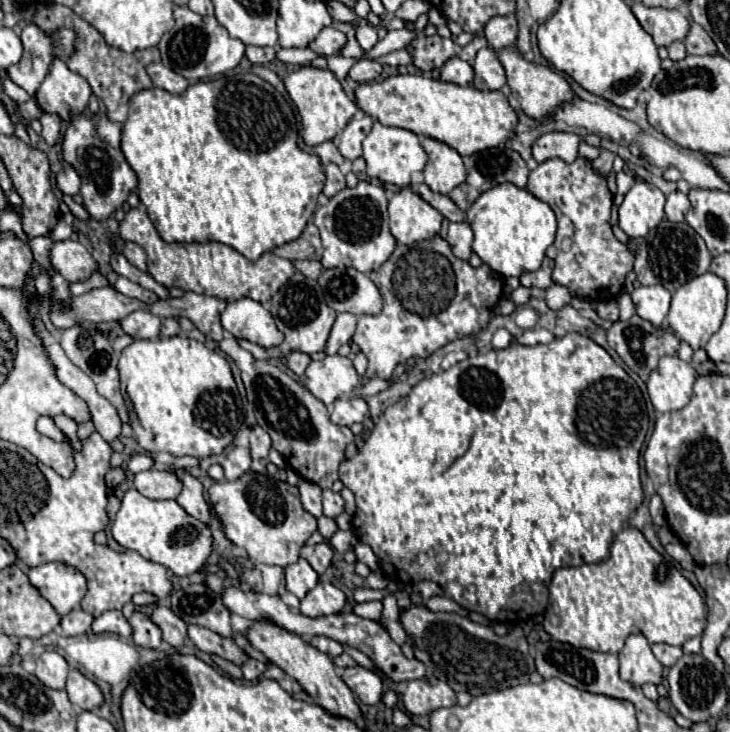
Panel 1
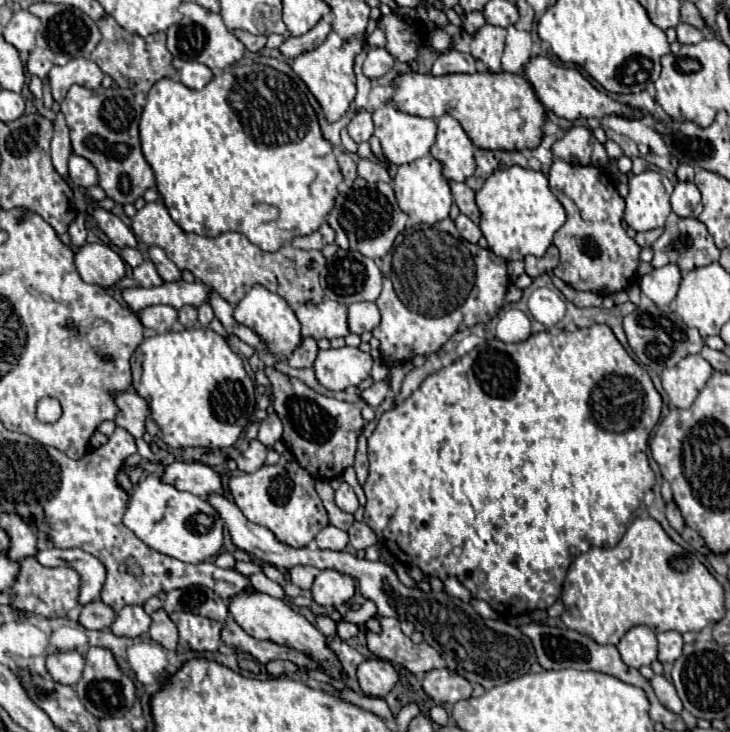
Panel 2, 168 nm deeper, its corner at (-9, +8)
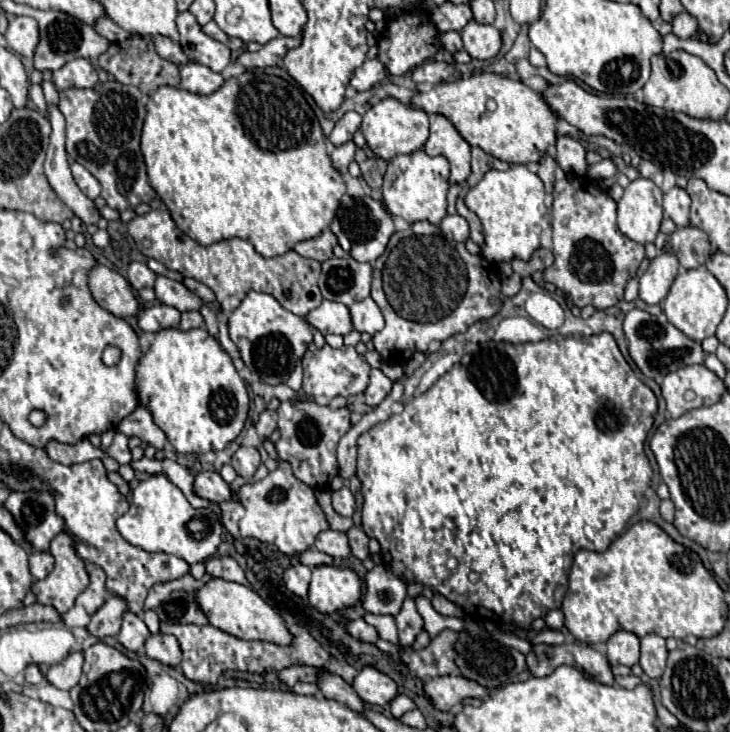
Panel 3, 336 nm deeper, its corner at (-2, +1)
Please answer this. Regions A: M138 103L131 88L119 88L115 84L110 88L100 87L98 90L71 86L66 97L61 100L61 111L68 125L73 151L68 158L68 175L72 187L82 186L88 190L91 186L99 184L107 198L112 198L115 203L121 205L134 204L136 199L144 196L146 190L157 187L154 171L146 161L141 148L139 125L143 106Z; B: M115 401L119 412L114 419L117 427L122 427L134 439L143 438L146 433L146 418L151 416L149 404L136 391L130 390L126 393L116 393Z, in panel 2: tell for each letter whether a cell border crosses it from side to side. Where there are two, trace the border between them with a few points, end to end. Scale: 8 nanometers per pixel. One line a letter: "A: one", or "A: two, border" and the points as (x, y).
A: two, border (73, 152), (85, 157), (93, 165), (97, 172), (99, 183)
B: one

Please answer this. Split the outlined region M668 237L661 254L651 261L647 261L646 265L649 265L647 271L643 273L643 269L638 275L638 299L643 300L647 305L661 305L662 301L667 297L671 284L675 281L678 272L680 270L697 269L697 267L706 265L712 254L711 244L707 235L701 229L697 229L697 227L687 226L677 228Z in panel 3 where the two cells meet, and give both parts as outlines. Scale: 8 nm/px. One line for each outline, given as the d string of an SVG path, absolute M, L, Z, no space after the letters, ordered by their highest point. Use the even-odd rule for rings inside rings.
M681 227L668 237L662 252L675 255L680 270L697 269L706 265L712 249L707 235L701 229Z
M661 252L646 265L647 271L643 273L643 269L638 275L638 299L647 305L661 305L680 271L679 263L672 253Z

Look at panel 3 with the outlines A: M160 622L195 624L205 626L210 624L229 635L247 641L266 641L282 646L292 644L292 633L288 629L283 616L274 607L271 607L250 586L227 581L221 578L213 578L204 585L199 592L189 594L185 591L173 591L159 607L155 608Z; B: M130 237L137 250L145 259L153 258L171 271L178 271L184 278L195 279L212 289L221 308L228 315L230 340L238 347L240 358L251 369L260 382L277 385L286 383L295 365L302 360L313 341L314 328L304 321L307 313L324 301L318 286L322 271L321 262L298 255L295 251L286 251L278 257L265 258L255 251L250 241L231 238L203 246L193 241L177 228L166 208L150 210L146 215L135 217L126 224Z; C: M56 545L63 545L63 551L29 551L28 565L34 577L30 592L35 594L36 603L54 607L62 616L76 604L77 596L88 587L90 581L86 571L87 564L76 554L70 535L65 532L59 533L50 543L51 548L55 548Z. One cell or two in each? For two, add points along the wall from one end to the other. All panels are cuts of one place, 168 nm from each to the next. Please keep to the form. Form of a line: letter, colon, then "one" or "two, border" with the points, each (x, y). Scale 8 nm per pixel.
A: two, border (194, 594), (198, 606), (206, 616), (208, 623)
B: two, border (227, 314), (239, 304), (250, 290), (254, 289), (270, 294), (284, 308), (303, 318)
C: two, border (53, 551), (54, 564), (50, 571), (45, 578), (34, 580)

